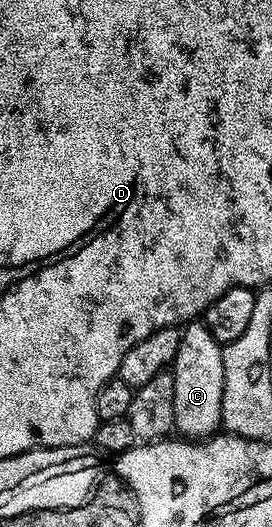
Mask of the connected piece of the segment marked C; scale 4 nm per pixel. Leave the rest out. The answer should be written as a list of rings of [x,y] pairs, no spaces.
[[[202,322],[183,325],[178,354],[170,369],[174,378],[175,431],[189,440],[203,440],[221,427],[224,393],[224,348]]]

